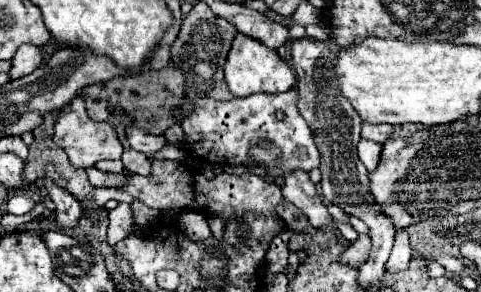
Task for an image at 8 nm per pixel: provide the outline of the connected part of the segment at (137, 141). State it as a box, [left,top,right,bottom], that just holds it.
[127,126,167,156]

